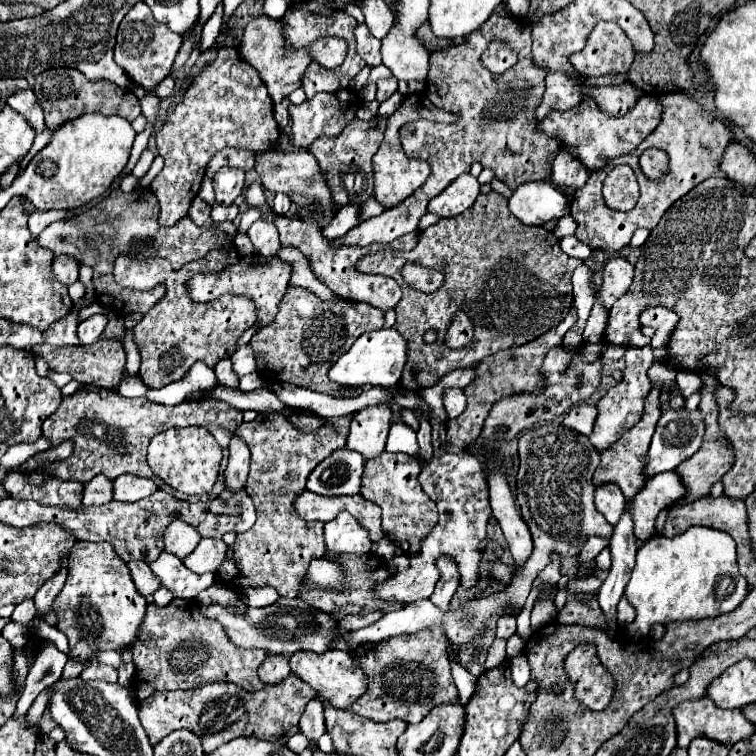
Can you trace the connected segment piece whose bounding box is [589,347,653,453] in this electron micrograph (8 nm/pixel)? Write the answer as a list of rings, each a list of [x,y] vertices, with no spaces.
[[[627,347],[625,363],[627,363],[625,379],[619,385],[611,387],[597,405],[599,415],[597,415],[595,429],[589,435],[589,439],[595,445],[595,449],[599,449],[599,453],[609,449],[625,433],[625,429],[631,429],[631,425],[639,423],[639,419],[643,417],[645,397],[651,391],[651,379],[647,377],[647,369],[653,365],[653,349],[651,347]]]

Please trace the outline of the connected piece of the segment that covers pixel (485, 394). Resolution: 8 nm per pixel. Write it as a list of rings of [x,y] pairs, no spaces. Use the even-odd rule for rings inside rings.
[[[571,307],[571,313],[555,329],[543,333],[541,337],[537,337],[535,341],[529,341],[527,345],[521,345],[515,349],[505,349],[491,357],[485,357],[477,365],[477,379],[469,387],[465,387],[467,409],[463,411],[463,415],[449,421],[449,425],[447,425],[447,451],[449,453],[461,453],[461,451],[465,451],[465,447],[469,447],[473,441],[479,439],[479,433],[483,431],[483,421],[487,419],[487,413],[491,411],[491,405],[495,405],[495,401],[509,397],[511,393],[541,393],[543,391],[543,385],[547,385],[547,381],[543,381],[543,371],[541,371],[543,357],[553,347],[561,345],[563,335],[567,333],[569,327],[573,327],[573,323],[576,321],[576,308]]]

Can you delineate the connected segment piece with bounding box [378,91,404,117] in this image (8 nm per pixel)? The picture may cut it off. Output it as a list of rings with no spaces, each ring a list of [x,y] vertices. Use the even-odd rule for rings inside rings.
[[[396,91],[389,99],[382,102],[378,109],[378,115],[388,117],[401,105],[404,96]]]

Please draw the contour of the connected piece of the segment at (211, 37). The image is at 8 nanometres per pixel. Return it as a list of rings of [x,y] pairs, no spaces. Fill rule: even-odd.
[[[217,5],[215,13],[211,15],[211,19],[203,25],[201,39],[199,39],[199,43],[197,43],[197,51],[199,51],[199,53],[205,53],[205,51],[215,43],[215,39],[217,39],[217,35],[219,35],[219,29],[221,29],[221,23],[223,23],[221,17],[223,17],[223,5]]]

